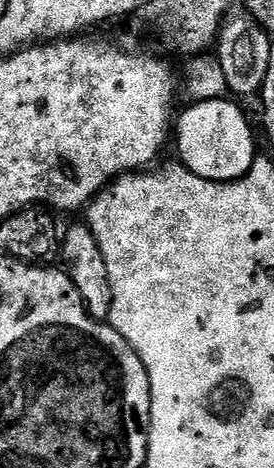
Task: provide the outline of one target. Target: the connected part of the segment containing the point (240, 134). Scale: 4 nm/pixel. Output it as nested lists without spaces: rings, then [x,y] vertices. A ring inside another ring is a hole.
[[[215,98],[188,104],[173,125],[173,145],[179,148],[178,160],[200,181],[236,181],[253,167],[257,156],[255,133],[247,117],[231,99]]]

